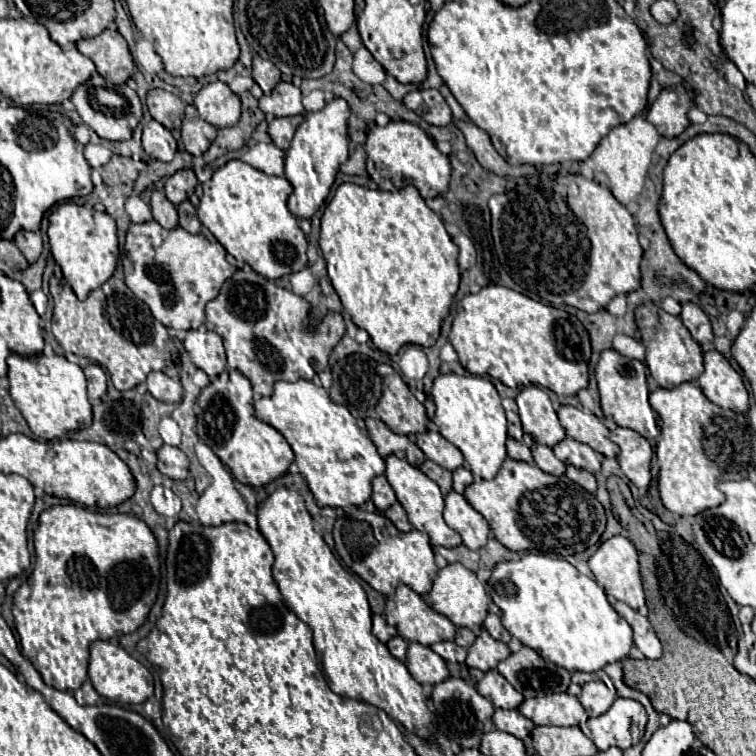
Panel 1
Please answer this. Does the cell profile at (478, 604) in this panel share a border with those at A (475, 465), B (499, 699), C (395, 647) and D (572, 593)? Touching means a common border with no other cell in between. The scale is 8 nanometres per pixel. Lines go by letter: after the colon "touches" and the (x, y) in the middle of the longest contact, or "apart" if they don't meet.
A: apart
B: apart
C: apart
D: touches (487, 593)

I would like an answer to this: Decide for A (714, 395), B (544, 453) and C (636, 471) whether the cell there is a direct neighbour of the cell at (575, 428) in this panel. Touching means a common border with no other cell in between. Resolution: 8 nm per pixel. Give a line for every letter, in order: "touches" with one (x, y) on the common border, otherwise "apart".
A: apart
B: apart
C: touches (614, 443)

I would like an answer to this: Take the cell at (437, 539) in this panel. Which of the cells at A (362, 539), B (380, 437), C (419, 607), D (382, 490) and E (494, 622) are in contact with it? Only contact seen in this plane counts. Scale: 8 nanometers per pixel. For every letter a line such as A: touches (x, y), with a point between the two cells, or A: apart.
A: touches (426, 534)
B: touches (402, 459)
C: apart
D: touches (391, 487)
E: apart

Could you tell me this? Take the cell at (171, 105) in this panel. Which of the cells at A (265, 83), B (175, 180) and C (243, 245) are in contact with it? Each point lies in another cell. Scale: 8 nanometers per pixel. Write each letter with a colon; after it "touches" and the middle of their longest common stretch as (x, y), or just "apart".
A: apart
B: apart
C: apart

